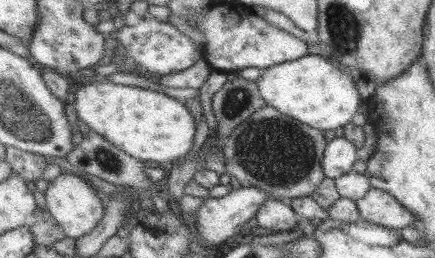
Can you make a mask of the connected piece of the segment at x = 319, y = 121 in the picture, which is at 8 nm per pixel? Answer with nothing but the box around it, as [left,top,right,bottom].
[257,54,365,130]

